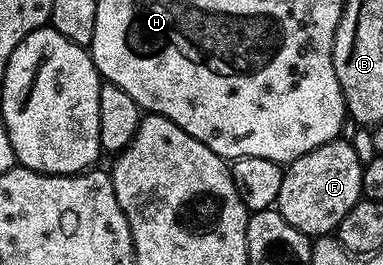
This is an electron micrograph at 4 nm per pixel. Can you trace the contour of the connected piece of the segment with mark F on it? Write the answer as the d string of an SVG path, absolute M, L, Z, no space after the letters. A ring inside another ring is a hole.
M337 138L310 150L310 154L302 154L302 158L293 160L284 168L282 186L278 189L278 198L274 205L277 212L294 226L294 230L304 233L309 238L319 238L335 233L336 227L350 214L350 210L362 198L362 174L364 164L352 144L347 144L344 138Z

